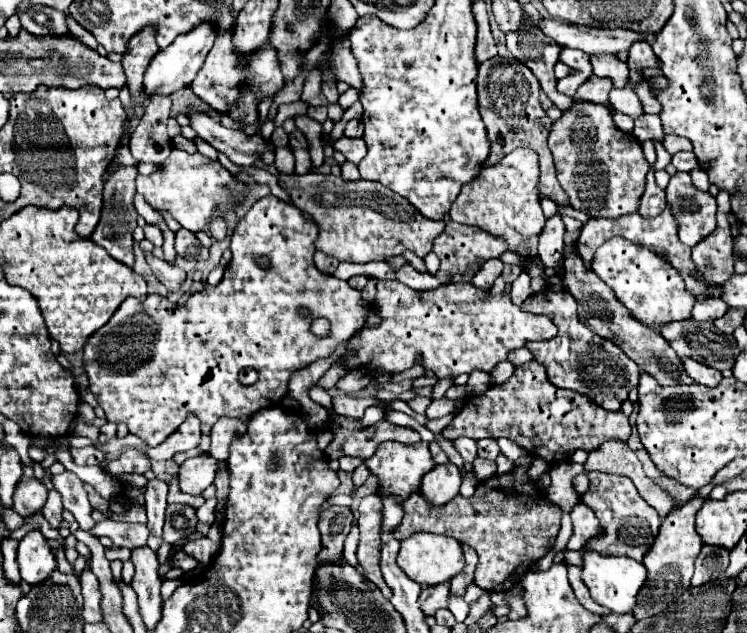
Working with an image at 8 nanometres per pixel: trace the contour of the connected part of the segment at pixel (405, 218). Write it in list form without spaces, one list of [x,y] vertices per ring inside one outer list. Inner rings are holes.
[[[298,175],[298,183],[294,183],[294,205],[308,211],[320,225],[316,249],[338,261],[370,263],[402,255],[408,249],[418,257],[426,257],[432,251],[434,237],[444,231],[444,221],[424,217],[402,195],[390,191],[382,183],[366,179],[344,181],[334,175]]]

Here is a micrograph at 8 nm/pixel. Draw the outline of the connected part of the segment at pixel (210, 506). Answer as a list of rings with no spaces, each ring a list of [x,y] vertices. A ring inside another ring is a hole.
[[[215,497],[206,500],[202,506],[196,510],[199,523],[215,523],[216,516],[213,510],[217,505],[217,499]]]

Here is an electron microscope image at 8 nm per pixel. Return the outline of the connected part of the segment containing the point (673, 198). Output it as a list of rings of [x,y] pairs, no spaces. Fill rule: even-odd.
[[[676,173],[670,179],[666,201],[678,215],[678,235],[684,245],[694,247],[716,229],[716,199],[710,193],[698,191],[688,173]]]

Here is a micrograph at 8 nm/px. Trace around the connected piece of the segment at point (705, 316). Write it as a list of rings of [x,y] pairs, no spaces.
[[[722,299],[696,301],[694,311],[692,311],[692,319],[698,319],[698,321],[714,321],[714,319],[724,317],[726,311],[728,311],[728,305]]]

